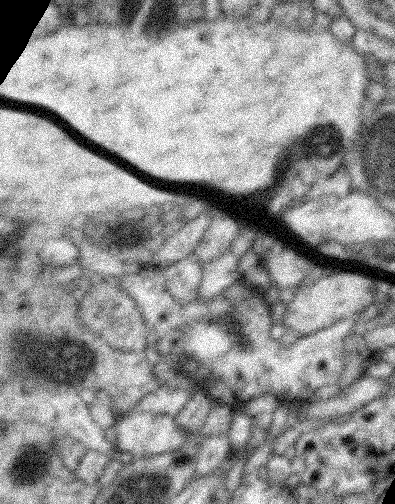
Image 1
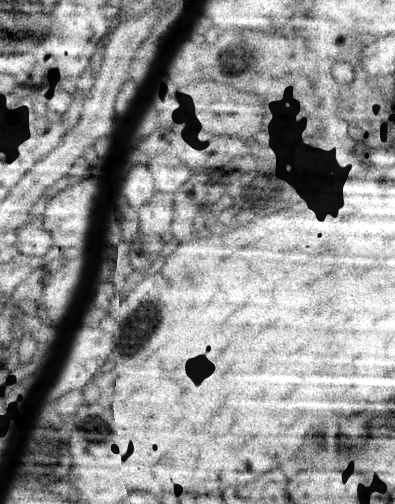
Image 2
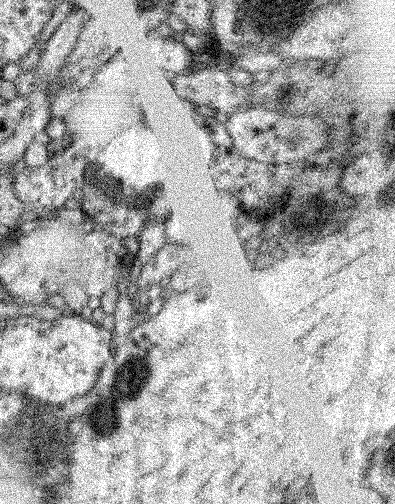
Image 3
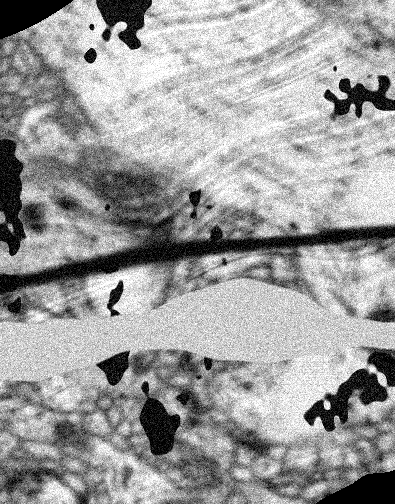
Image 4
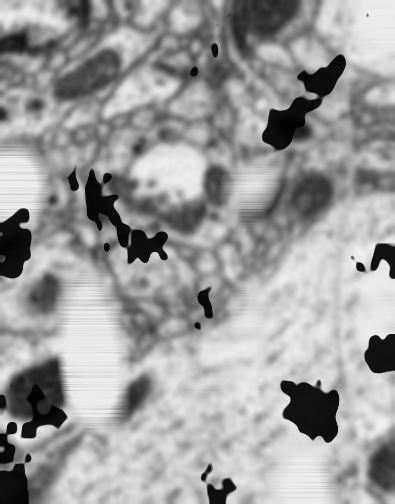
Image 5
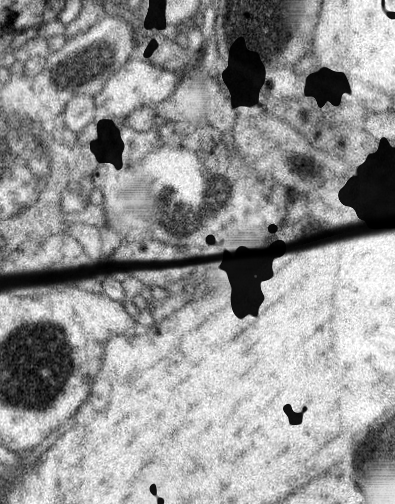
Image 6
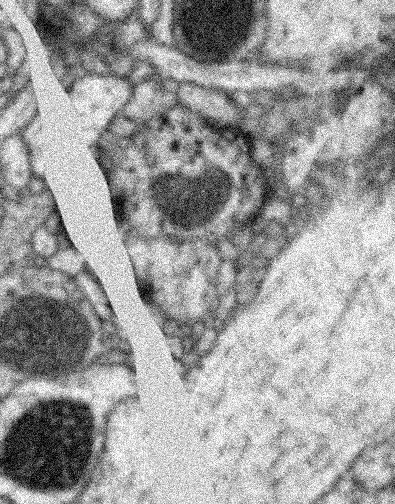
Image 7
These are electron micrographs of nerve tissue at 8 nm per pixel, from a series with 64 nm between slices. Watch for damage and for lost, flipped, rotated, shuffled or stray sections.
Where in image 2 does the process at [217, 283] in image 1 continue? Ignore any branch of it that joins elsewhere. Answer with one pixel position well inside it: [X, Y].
[140, 188]

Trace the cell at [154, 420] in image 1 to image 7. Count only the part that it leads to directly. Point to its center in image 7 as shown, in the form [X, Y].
[94, 101]

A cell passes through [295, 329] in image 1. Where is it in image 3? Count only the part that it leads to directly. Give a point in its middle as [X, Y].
[38, 265]

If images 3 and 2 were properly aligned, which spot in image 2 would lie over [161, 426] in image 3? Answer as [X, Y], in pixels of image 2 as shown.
[148, 387]

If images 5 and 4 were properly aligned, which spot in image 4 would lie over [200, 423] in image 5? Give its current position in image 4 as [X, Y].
[352, 174]

